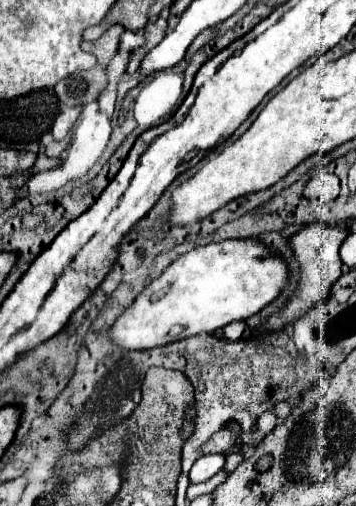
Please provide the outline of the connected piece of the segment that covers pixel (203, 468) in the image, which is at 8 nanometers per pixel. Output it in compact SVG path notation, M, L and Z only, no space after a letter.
M205 455L205 457L199 457L193 463L191 471L189 471L191 483L203 483L203 481L211 479L215 473L219 473L223 469L223 463L225 463L223 455Z

